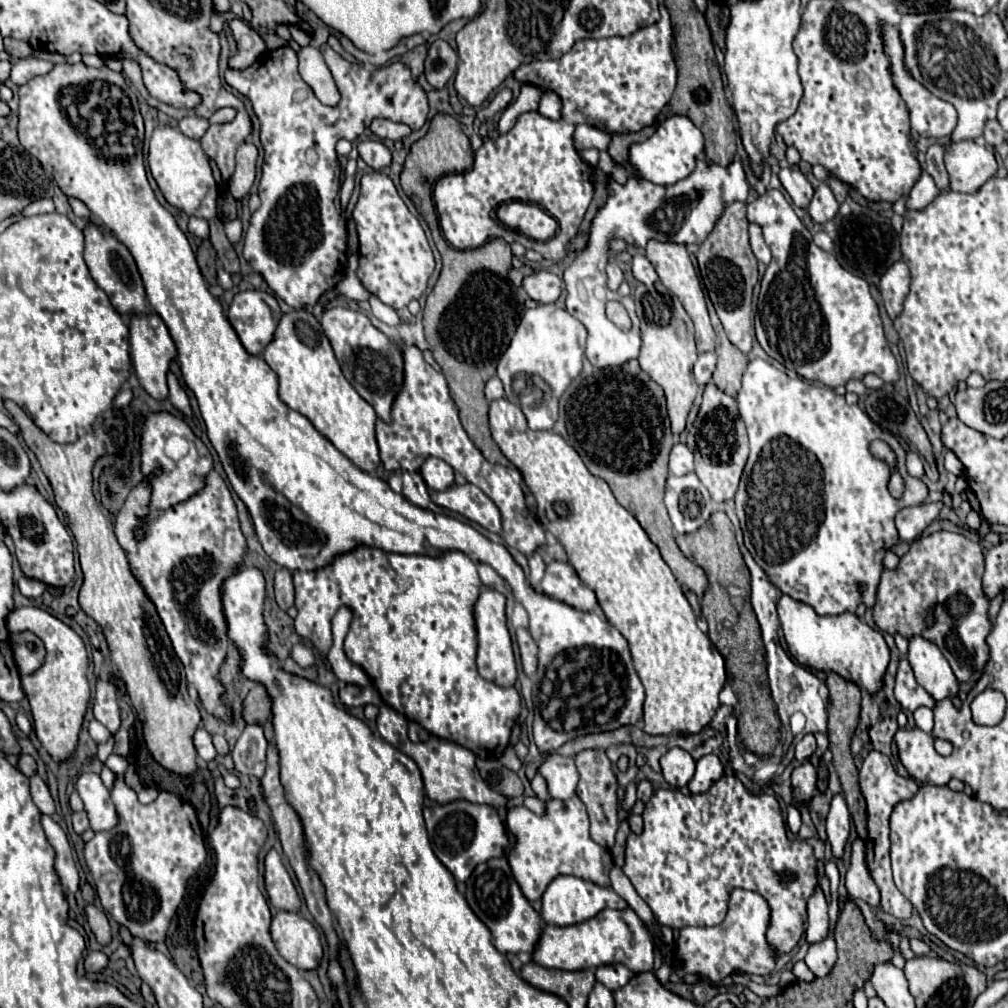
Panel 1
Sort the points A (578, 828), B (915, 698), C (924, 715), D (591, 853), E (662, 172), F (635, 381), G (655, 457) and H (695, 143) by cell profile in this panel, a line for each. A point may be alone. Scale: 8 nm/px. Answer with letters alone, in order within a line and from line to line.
A D
B
C
E H
F G

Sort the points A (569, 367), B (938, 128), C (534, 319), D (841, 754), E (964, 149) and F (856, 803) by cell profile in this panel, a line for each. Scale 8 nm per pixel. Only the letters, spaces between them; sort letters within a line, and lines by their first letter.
A C
B
D F
E

